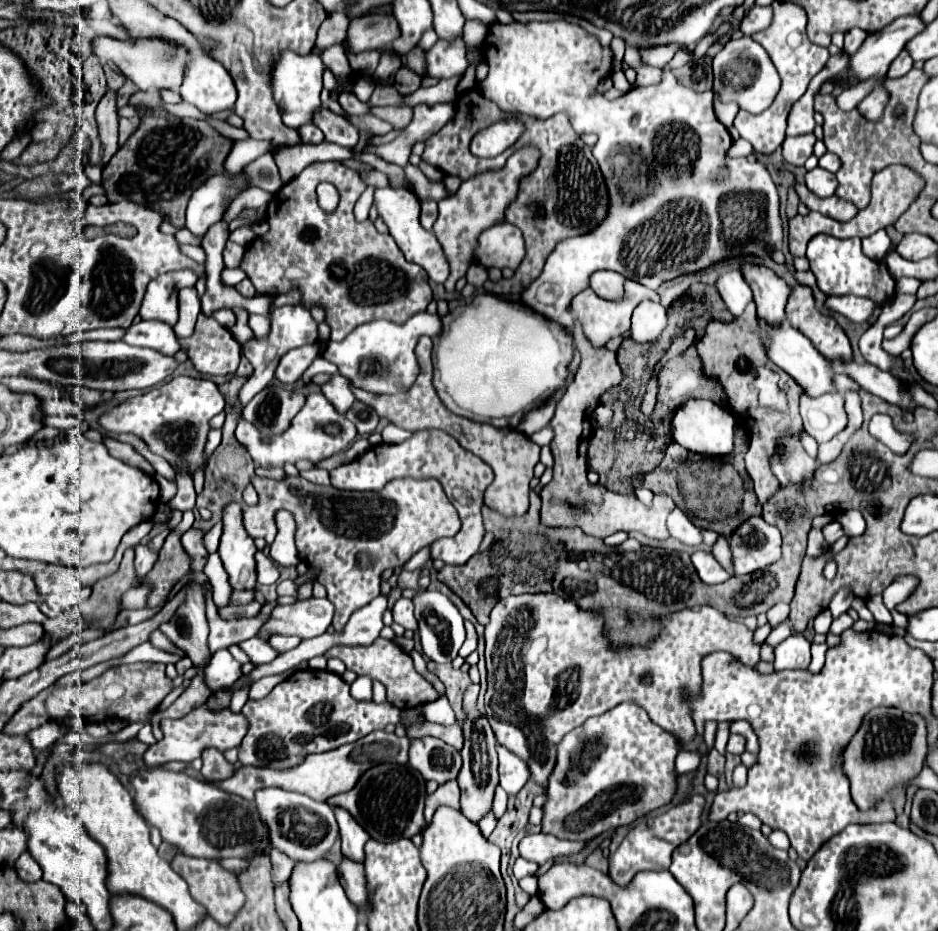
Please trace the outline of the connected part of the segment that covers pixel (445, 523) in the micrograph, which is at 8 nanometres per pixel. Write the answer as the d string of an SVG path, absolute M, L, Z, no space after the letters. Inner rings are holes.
M286 475L284 479L252 477L250 483L258 491L258 505L244 507L244 527L252 539L262 537L268 545L278 529L274 515L286 509L296 521L296 549L300 561L318 569L318 583L326 587L328 599L334 605L332 627L336 633L344 629L350 615L368 605L380 595L380 580L384 569L402 567L414 553L430 545L434 539L458 533L460 519L452 503L446 499L442 485L436 479L394 479L378 493L340 491L334 487L316 485L304 477ZM358 555L372 555L374 565L362 569Z

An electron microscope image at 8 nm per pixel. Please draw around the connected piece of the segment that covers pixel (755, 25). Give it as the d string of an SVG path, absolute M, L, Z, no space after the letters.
M752 7L746 13L746 17L742 19L742 23L740 23L738 29L744 35L752 35L756 31L766 29L770 25L770 21L772 21L772 7Z

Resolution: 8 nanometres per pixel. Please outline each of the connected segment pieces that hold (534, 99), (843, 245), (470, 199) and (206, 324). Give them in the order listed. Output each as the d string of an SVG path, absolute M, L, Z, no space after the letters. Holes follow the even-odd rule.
M568 21L492 23L482 49L490 69L486 79L478 83L478 89L502 111L526 113L537 119L549 118L568 109L590 111L592 133L598 135L592 155L606 179L608 215L586 235L562 239L548 255L542 273L520 295L522 301L540 315L548 315L548 319L564 323L571 336L574 319L568 311L570 301L588 287L590 275L598 269L612 269L648 289L658 289L668 279L706 269L724 257L740 257L742 253L766 257L776 245L782 245L784 235L776 185L764 165L748 163L748 159L726 157L732 139L714 115L712 91L698 93L688 89L680 85L670 71L666 71L660 85L638 87L616 101L608 101L596 91L596 85L588 81L588 65L600 65L600 55L610 55L610 47L602 47L592 33ZM722 165L728 165L730 169L730 179L726 183L718 183L714 179ZM542 287L546 287L544 297L548 297L548 301L540 299Z
M816 235L808 243L806 257L810 261L810 271L816 275L816 285L824 295L860 295L872 299L876 305L886 303L894 295L894 277L888 273L886 261L874 261L862 253L860 239L838 239L830 235Z
M524 145L522 149L516 149L514 155L508 157L508 161L502 169L496 169L496 171L488 169L480 175L474 175L468 181L464 181L454 195L438 201L440 215L438 215L432 231L438 239L438 243L442 245L444 255L446 255L448 265L450 265L450 277L444 283L446 291L454 291L454 283L462 275L466 275L470 263L474 261L474 251L478 247L478 235L484 229L504 221L506 207L514 201L514 197L518 197L520 181L524 177L528 177L538 167L538 159L540 159L538 147Z
M200 313L194 333L178 343L202 375L234 375L238 369L240 345L214 317Z

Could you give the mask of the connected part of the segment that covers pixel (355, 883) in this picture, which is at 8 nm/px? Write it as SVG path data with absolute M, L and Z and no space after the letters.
M342 857L340 867L338 867L338 877L340 877L340 885L344 887L348 899L358 909L366 909L368 907L368 891L366 891L366 879L364 879L362 863L356 863L352 859Z

